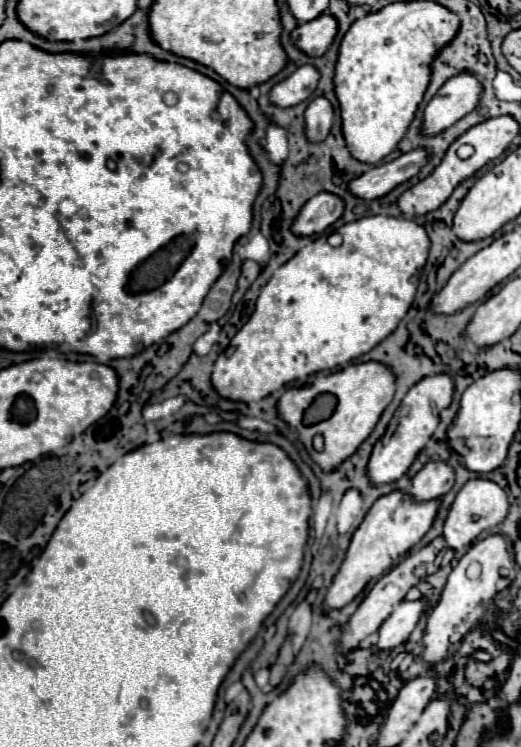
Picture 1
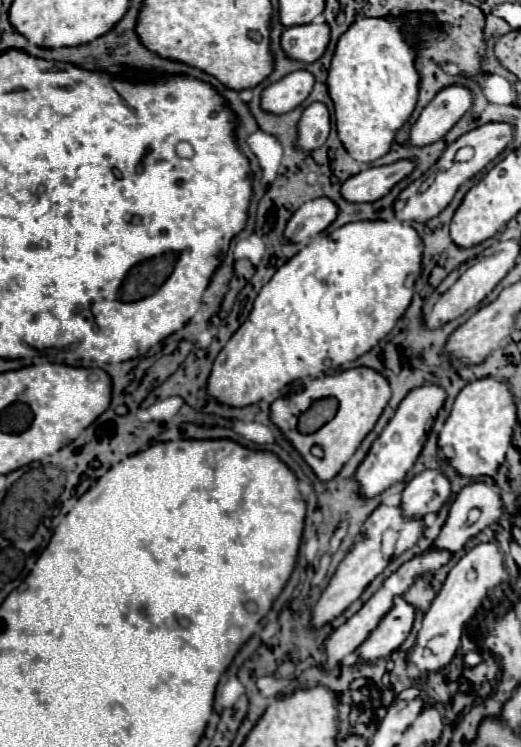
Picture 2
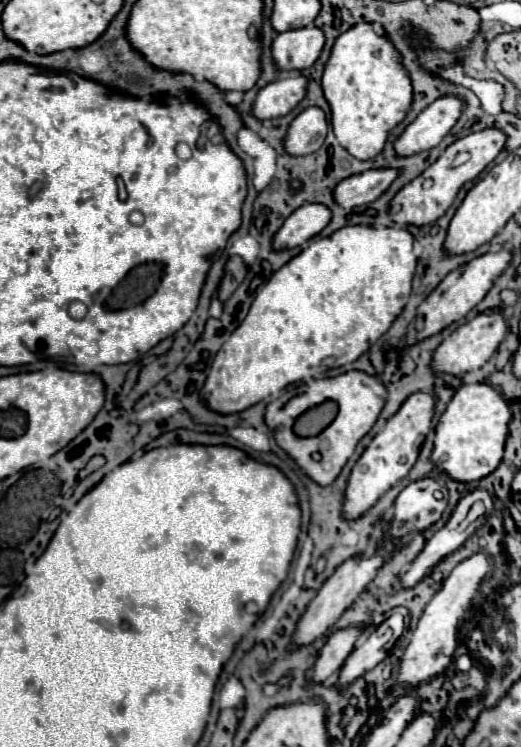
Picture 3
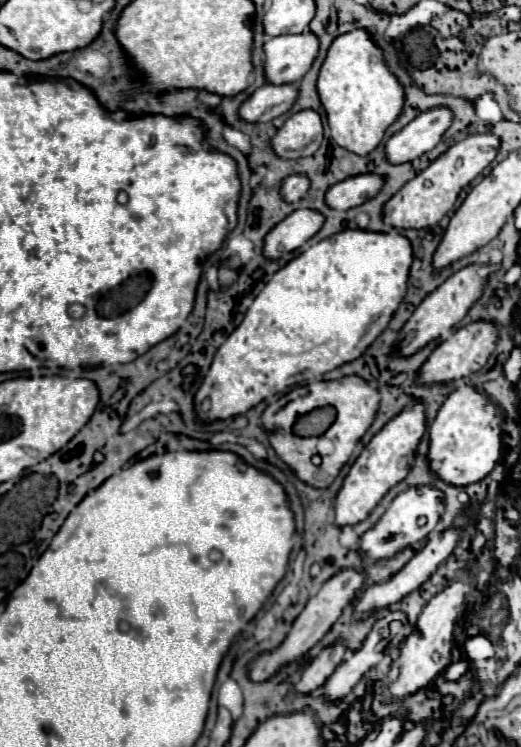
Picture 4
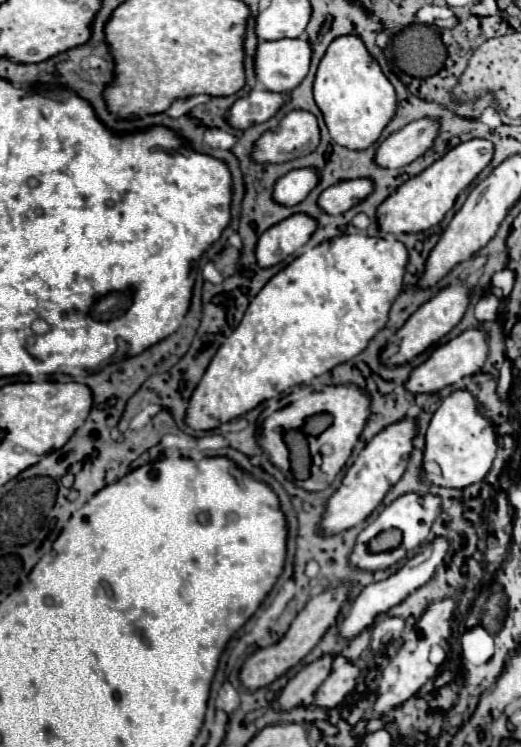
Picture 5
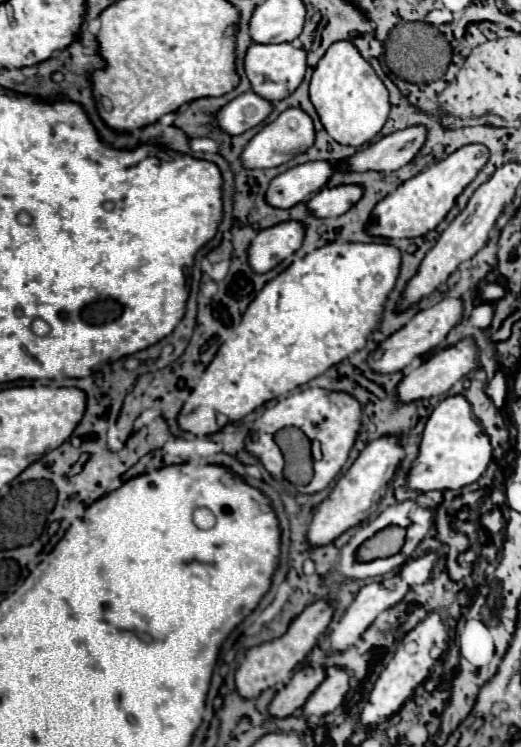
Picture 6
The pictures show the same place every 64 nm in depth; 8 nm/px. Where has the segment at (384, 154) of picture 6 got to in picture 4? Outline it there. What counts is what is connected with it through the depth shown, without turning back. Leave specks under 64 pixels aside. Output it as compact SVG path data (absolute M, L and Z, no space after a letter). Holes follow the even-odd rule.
M434 106L422 112L386 142L388 162L412 162L420 154L430 152L452 126L452 120L454 114L448 106Z

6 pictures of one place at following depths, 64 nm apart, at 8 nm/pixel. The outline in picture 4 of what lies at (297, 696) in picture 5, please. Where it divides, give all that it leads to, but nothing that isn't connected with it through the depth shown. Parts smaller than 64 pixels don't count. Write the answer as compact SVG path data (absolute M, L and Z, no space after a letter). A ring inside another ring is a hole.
M334 642L330 646L326 646L312 662L308 668L304 668L300 680L296 682L296 692L300 694L314 694L322 688L322 684L330 678L330 674L340 666L342 656L346 652L346 644L344 642Z

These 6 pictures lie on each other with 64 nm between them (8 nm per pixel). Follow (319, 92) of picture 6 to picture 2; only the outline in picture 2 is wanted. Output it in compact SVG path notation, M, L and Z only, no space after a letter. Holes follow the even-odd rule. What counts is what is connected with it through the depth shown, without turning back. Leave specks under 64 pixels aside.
M400 12L380 18L360 18L348 28L348 32L344 32L344 36L340 36L328 72L328 90L336 108L338 138L342 140L344 148L356 162L374 162L384 154L388 154L396 132L412 116L418 104L418 92L422 82L422 76L416 68L418 48L422 46L418 32L422 28L438 28L438 26L440 22L434 12Z

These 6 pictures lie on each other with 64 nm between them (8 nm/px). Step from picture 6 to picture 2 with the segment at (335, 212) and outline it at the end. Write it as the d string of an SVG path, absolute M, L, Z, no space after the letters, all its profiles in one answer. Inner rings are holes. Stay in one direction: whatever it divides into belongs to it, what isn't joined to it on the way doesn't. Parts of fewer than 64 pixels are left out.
M398 160L388 166L368 168L344 182L344 198L348 202L376 202L386 196L392 186L412 174L416 168L416 160Z

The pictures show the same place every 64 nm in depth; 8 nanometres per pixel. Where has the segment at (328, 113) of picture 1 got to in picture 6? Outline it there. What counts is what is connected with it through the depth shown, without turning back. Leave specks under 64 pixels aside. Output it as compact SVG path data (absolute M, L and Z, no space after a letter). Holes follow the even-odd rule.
M288 108L284 110L272 124L264 126L244 148L242 152L242 160L246 168L272 168L272 166L280 166L288 160L292 160L294 156L306 152L316 140L316 132L314 132L314 122L312 118L300 110L300 108Z

